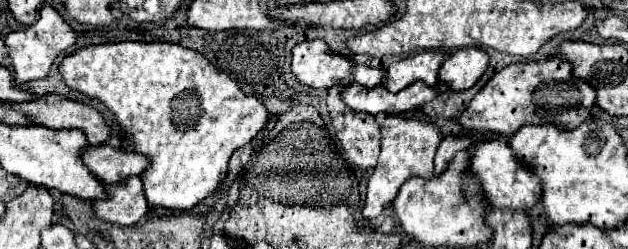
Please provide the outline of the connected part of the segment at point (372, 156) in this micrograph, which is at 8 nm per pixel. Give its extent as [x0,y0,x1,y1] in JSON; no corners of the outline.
[327,87,379,169]

